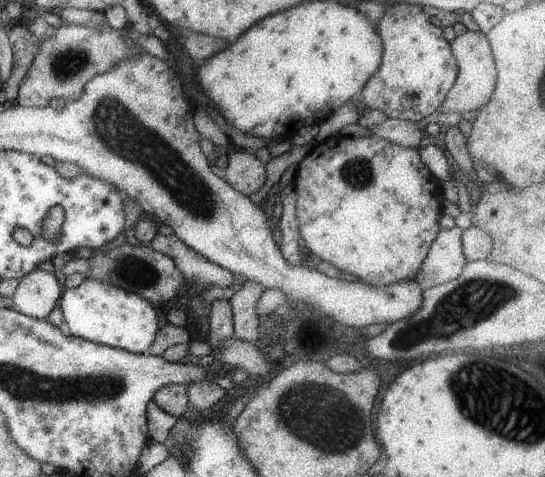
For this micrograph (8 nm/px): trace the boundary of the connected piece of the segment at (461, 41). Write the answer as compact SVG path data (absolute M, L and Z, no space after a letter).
M467 29L463 34L453 38L450 47L457 62L458 71L455 82L451 85L447 96L445 96L438 108L441 108L445 114L447 112L465 114L465 112L479 110L481 106L485 106L489 102L496 81L495 62L486 34Z

